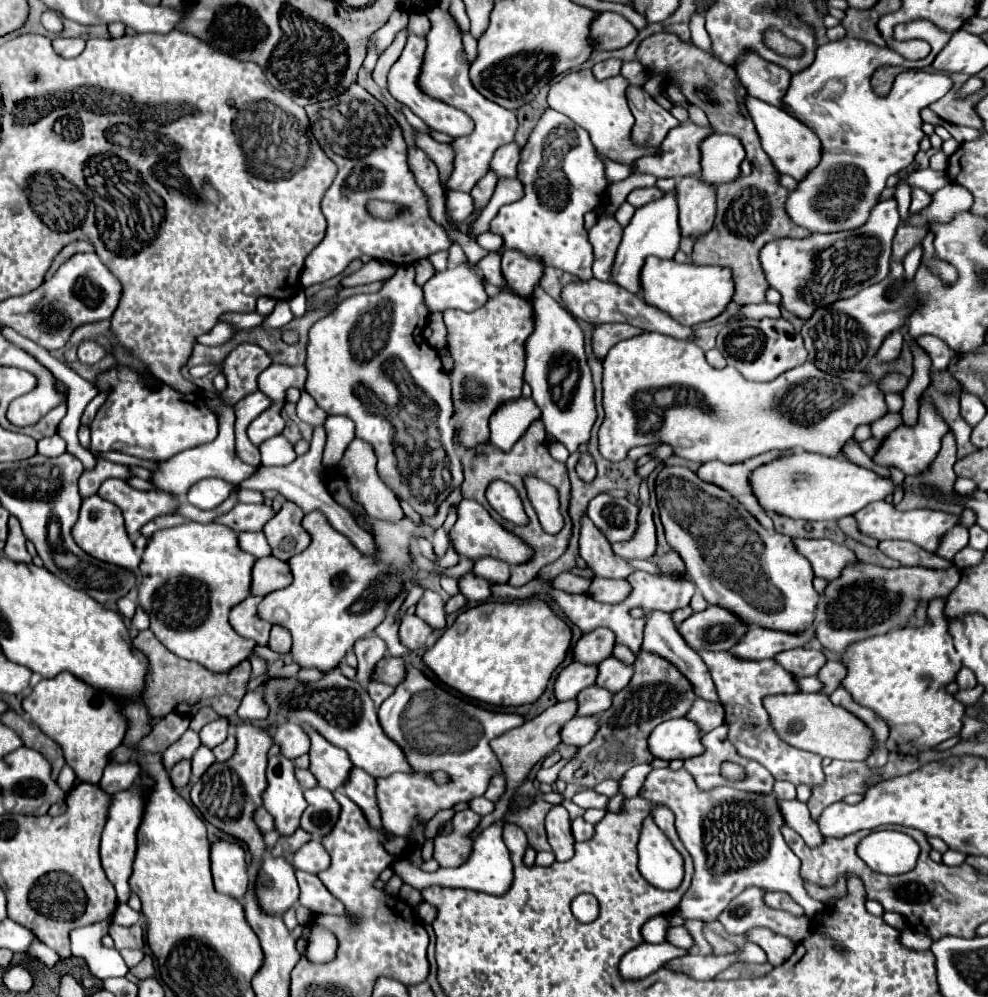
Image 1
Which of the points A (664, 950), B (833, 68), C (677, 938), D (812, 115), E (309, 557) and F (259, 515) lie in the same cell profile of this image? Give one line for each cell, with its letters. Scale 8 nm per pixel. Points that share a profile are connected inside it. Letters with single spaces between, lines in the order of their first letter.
A
B D
C
E
F

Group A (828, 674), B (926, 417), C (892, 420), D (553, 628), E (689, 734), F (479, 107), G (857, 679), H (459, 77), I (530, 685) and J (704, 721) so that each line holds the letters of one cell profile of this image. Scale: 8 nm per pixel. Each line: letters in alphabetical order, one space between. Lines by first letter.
A
B
C
D I
E
F H
G
J

